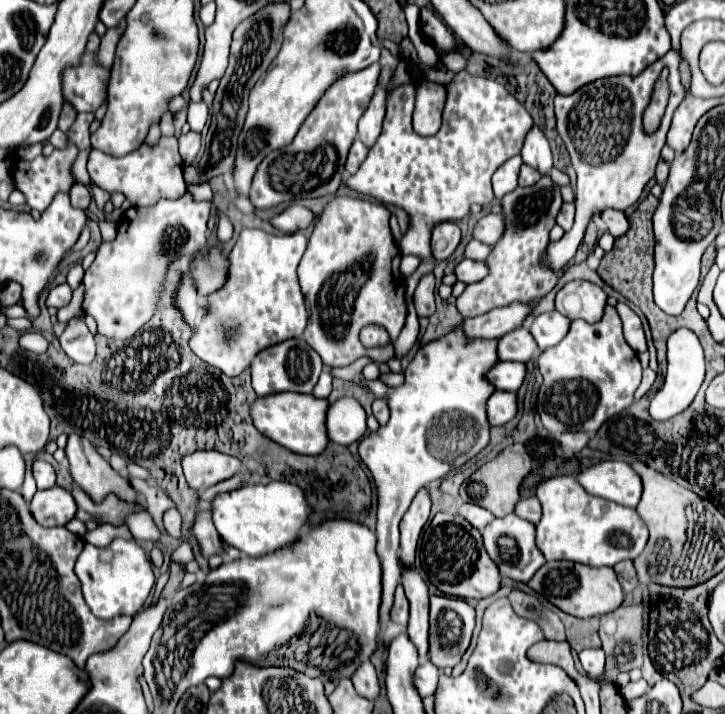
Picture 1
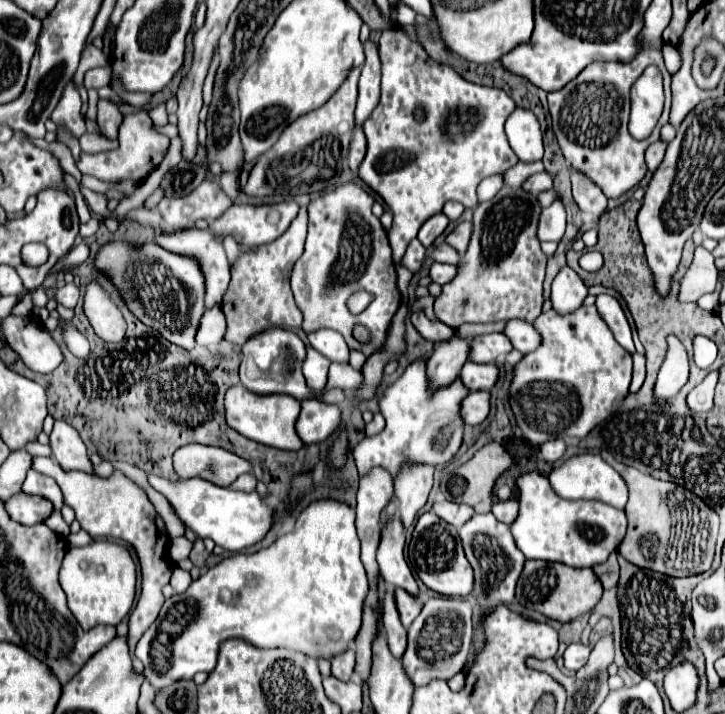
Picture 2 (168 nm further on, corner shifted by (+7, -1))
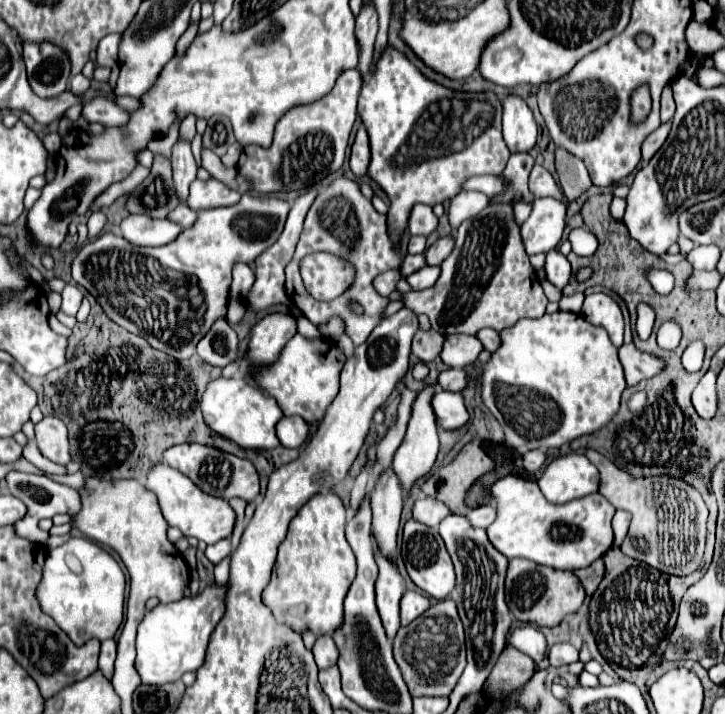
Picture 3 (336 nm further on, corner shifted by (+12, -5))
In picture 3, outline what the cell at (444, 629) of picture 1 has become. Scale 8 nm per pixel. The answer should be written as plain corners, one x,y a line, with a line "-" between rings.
452,599
434,601
432,607
424,611
420,617
416,617
410,625
400,627
394,639
394,657
412,697
418,695
448,697
466,667
464,629
454,601

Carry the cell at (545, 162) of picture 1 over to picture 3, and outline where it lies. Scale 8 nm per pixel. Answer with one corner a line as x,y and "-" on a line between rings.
514,95
502,99
502,105
502,129
510,153
528,153
536,145
536,121
532,111
522,101
522,97

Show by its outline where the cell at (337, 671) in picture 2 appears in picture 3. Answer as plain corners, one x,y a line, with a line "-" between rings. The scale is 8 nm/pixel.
318,637
312,653
314,653
314,659
316,659
318,669
328,669
328,667
336,665
336,661
340,657
338,647
332,641
332,637

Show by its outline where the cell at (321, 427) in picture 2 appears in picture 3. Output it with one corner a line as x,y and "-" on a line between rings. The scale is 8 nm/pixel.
284,417
284,421
276,425
276,433
284,447
300,449
310,435
310,425
302,417

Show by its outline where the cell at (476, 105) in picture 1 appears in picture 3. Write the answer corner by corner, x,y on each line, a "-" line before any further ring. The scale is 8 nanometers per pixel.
386,45
384,51
380,53
380,59
376,63
376,69
372,73
372,77
364,83
362,91
360,91
360,99
358,99
358,115
368,131
368,137
370,137
370,151
372,151
372,159
370,159
370,167
368,167
368,177
372,181
376,181
382,191
388,195
388,199
392,201
390,209
388,209
388,233
390,233
390,239
392,243
400,243
402,237
404,237
404,231
408,227
408,213
412,211
412,205
418,205
418,203
424,203
424,205
436,205
436,203
444,203
444,201
450,201
452,197
456,197
460,191
462,191
462,185
470,179
470,177
476,177
476,175
500,175
504,171
504,165
508,163
508,157
510,157
510,151
502,139
502,127
500,127
500,121
502,121
502,103
500,99
494,95
494,93
466,93
466,91
454,91
454,89
448,89
432,79
428,79
426,75
422,75
422,71
398,49
394,49
392,45

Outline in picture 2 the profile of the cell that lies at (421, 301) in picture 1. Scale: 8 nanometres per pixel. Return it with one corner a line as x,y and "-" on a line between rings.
421,311
419,313
411,313
411,323
421,333
421,337
425,337
427,341
431,341
433,345
449,341
453,337
453,333
455,333
453,329
447,329
447,325
427,319
425,313
421,313

